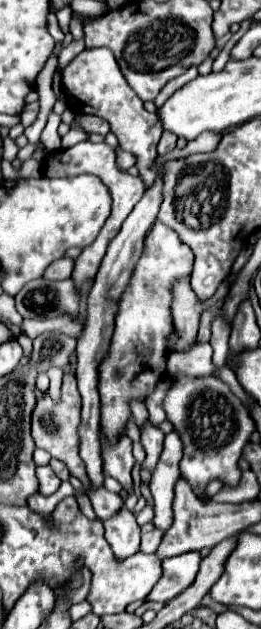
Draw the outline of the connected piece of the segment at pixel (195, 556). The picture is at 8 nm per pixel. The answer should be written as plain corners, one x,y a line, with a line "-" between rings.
184,552
176,558
168,558
162,562
162,580
156,584
154,592
148,596
148,600
154,602
168,602
174,596
178,596
182,590
186,590
198,572
198,562
200,562
200,552

